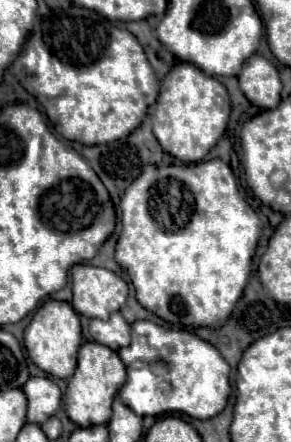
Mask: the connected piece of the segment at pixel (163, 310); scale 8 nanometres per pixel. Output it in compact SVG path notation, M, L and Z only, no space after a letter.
M218 158L186 166L146 166L124 192L120 206L124 230L116 244L116 262L134 284L138 302L174 326L220 328L244 292L262 230L258 214L238 194L230 166Z

